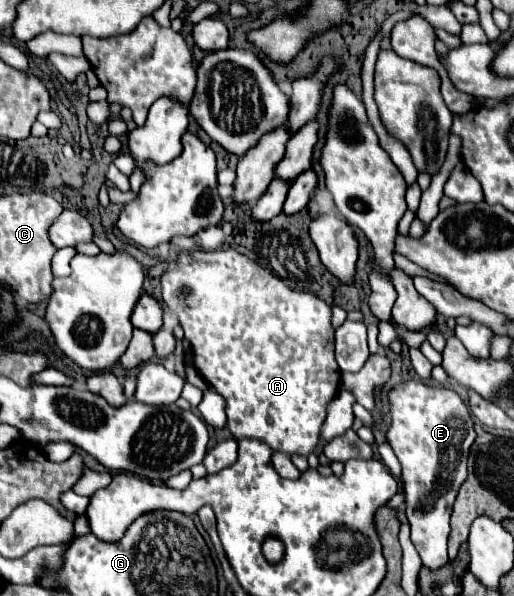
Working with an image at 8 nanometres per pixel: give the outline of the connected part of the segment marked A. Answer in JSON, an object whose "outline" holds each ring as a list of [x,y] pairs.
{"outline":[[[192,251],[180,253],[178,263],[162,275],[162,301],[178,315],[180,325],[184,329],[184,337],[190,341],[194,349],[194,365],[198,373],[226,399],[228,403],[228,429],[232,431],[234,439],[258,439],[266,441],[272,451],[282,451],[286,455],[310,455],[320,441],[320,427],[326,417],[326,405],[336,397],[338,383],[340,383],[340,369],[334,359],[334,329],[330,325],[330,305],[306,291],[292,291],[282,279],[274,277],[270,271],[262,269],[258,263],[250,261],[248,257],[236,251]]]}

